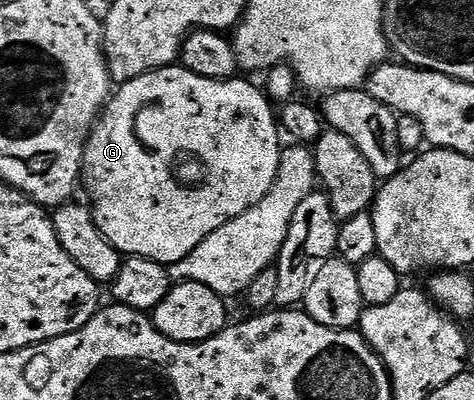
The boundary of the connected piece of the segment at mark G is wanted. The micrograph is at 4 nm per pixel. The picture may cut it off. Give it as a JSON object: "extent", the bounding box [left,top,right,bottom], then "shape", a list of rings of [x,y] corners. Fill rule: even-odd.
{"extent":[81,66,284,266],"shape":[[[172,66],[158,68],[155,72],[146,72],[141,78],[133,78],[114,89],[113,95],[108,99],[87,138],[87,148],[83,152],[81,184],[82,187],[87,187],[86,199],[95,213],[95,221],[101,234],[105,234],[107,241],[124,257],[140,256],[168,266],[181,262],[181,258],[185,258],[197,246],[201,246],[201,242],[205,242],[205,238],[209,238],[213,230],[221,230],[225,222],[245,214],[250,208],[257,206],[261,198],[265,198],[265,194],[269,194],[273,182],[279,177],[279,163],[284,153],[284,149],[279,148],[281,124],[277,119],[276,109],[275,112],[271,109],[273,104],[266,91],[262,87],[254,88],[247,80],[239,79],[201,78],[188,68]]]}

